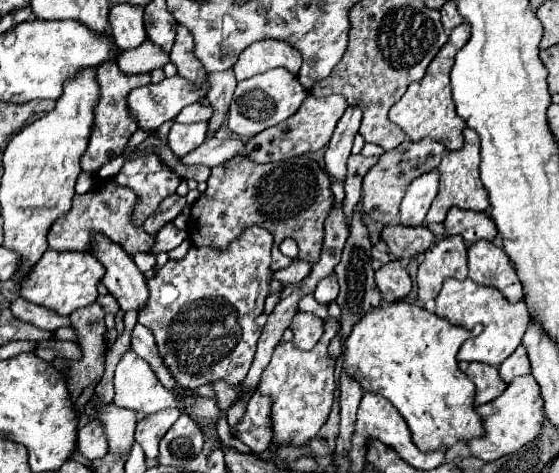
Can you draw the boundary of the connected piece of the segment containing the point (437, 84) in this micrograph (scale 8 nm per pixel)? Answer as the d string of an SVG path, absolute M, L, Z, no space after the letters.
M461 23L459 27L455 27L449 35L449 41L441 47L441 51L437 53L437 57L431 61L425 77L417 83L411 83L407 93L401 97L401 101L397 101L391 111L389 111L389 119L399 125L407 137L411 141L419 141L423 137L431 137L439 143L443 143L449 151L461 149L463 147L463 129L467 127L465 121L455 113L455 103L451 99L451 83L449 83L449 73L455 61L457 51L467 43L471 33L469 23Z

